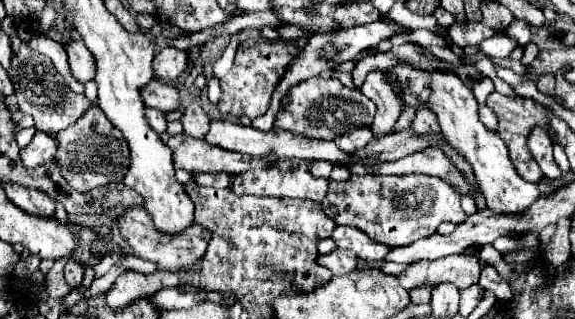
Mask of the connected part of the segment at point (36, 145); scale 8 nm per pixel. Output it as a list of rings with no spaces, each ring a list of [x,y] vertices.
[[[38,130],[34,134],[32,142],[26,148],[20,150],[20,156],[22,156],[26,168],[34,168],[38,164],[44,164],[54,154],[56,154],[56,140],[50,134],[44,134],[44,132],[38,132]]]

